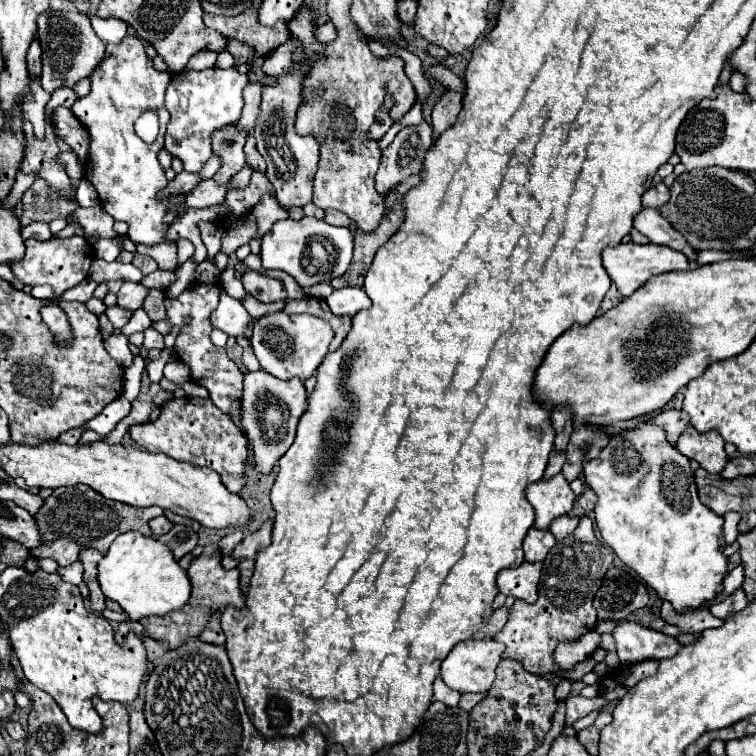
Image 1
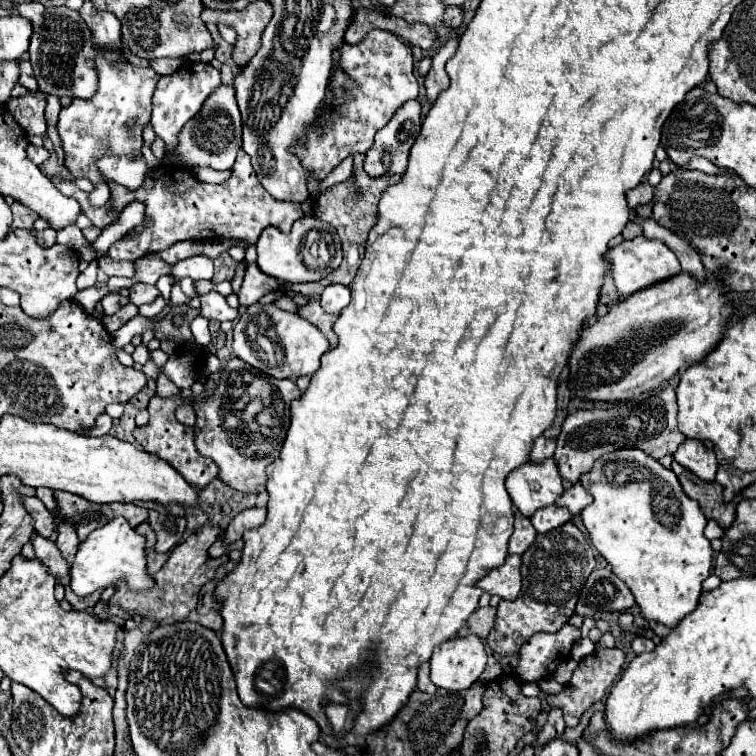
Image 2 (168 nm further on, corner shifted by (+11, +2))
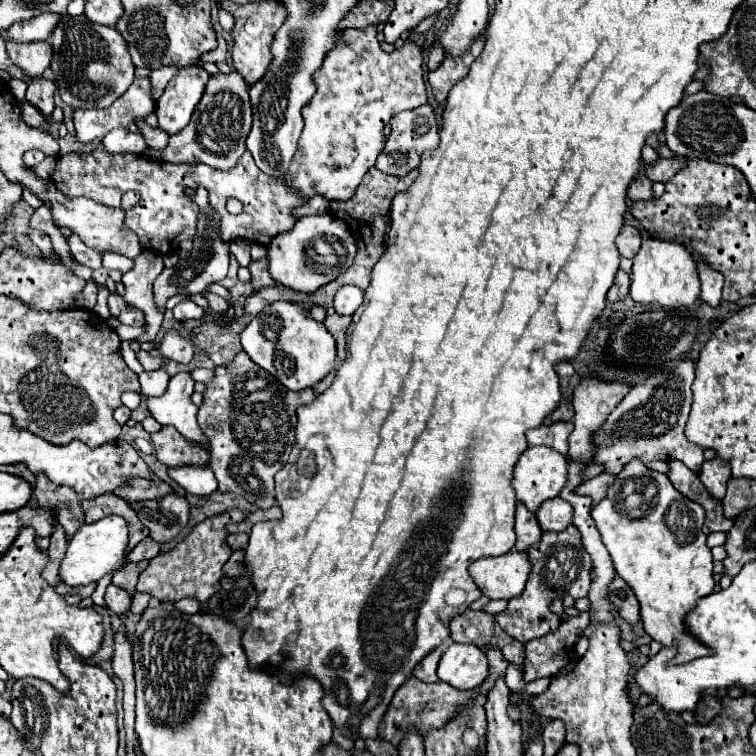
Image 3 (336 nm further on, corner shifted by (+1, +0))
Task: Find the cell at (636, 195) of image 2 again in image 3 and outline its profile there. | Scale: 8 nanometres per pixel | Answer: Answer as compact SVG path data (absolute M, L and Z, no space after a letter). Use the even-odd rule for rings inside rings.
M639 172L635 176L635 180L631 182L629 190L627 190L627 198L633 200L633 202L637 202L637 200L649 200L651 198L651 184L653 182L643 172Z

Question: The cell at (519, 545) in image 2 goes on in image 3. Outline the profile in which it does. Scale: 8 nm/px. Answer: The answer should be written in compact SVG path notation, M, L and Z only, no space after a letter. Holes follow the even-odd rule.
M517 502L517 514L515 514L515 534L517 534L517 542L515 542L515 550L525 552L531 544L535 544L541 536L541 528L539 522L535 518L533 512L529 512L525 508L523 502Z

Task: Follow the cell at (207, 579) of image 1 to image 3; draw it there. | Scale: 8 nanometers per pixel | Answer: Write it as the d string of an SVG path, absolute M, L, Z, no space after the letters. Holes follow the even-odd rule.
M223 512L217 516L205 518L197 526L193 526L193 530L183 538L183 542L179 542L173 550L155 556L149 562L149 568L145 572L141 572L141 576L139 576L137 590L149 592L157 600L177 602L177 600L189 596L189 598L197 598L201 604L205 604L209 600L209 596L213 596L219 590L219 580L223 578L223 564L229 560L229 556L233 552L225 542L225 538L227 538L225 526L233 520L241 520L243 516L245 516L243 512L239 512L239 516L231 514L231 512Z

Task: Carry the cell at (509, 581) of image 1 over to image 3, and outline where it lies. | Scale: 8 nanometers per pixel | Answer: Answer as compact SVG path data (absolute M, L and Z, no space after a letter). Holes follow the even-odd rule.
M511 550L503 556L479 558L469 566L469 574L483 596L491 600L511 600L523 592L531 562L527 552Z

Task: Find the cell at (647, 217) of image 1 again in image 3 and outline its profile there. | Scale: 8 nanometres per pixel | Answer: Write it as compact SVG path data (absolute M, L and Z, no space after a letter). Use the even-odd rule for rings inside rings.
M699 264L699 278L701 278L701 300L709 306L717 306L721 302L721 288L723 288L723 276L715 272L713 268L707 268L707 264Z

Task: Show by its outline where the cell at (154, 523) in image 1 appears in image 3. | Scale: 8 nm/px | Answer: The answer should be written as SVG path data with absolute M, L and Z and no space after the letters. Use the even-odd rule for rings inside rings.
M149 536L145 540L141 540L135 550L131 550L129 554L129 562L139 562L139 560L145 560L145 558L155 558L159 554L159 544L155 540L151 540Z

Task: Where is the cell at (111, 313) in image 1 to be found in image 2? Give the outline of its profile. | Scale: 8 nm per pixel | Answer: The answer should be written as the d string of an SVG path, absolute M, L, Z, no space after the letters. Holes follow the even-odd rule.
M107 294L103 300L101 300L101 306L103 306L103 312L107 314L107 316L111 316L111 314L115 314L121 306L125 306L129 300L125 298L125 296L121 296L121 294Z

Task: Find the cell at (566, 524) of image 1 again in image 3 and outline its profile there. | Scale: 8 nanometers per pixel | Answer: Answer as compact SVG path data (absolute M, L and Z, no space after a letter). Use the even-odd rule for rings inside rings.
M563 498L545 500L539 510L535 512L541 530L563 530L571 524L573 508Z

